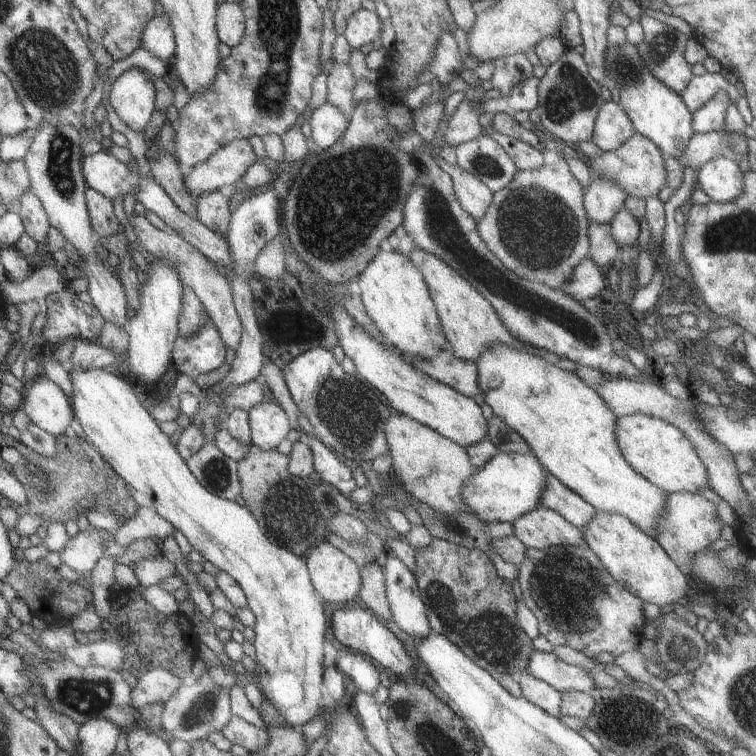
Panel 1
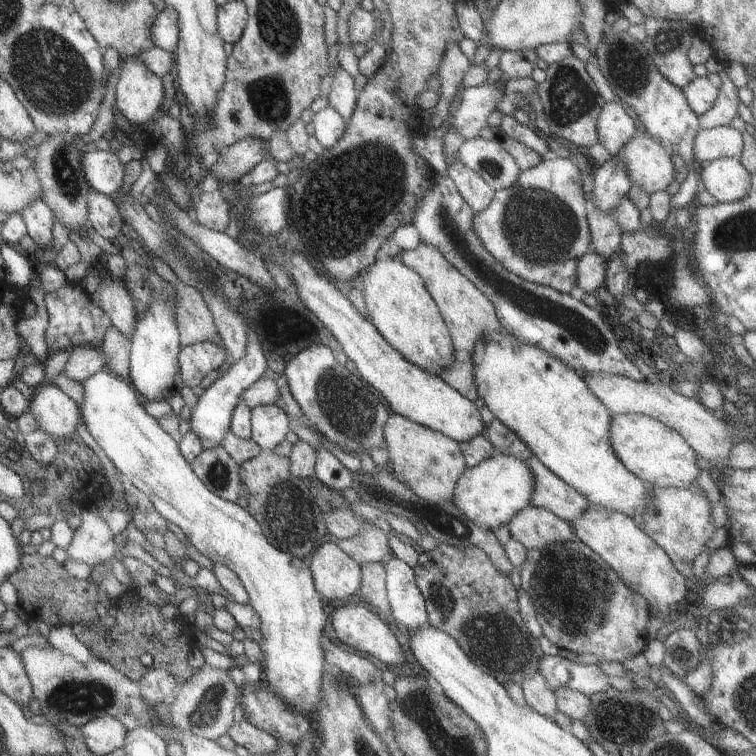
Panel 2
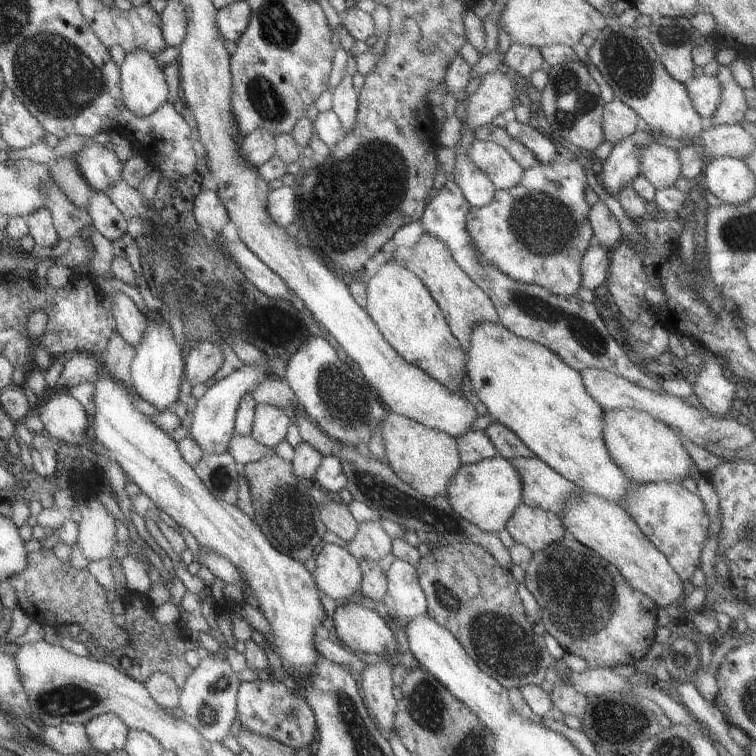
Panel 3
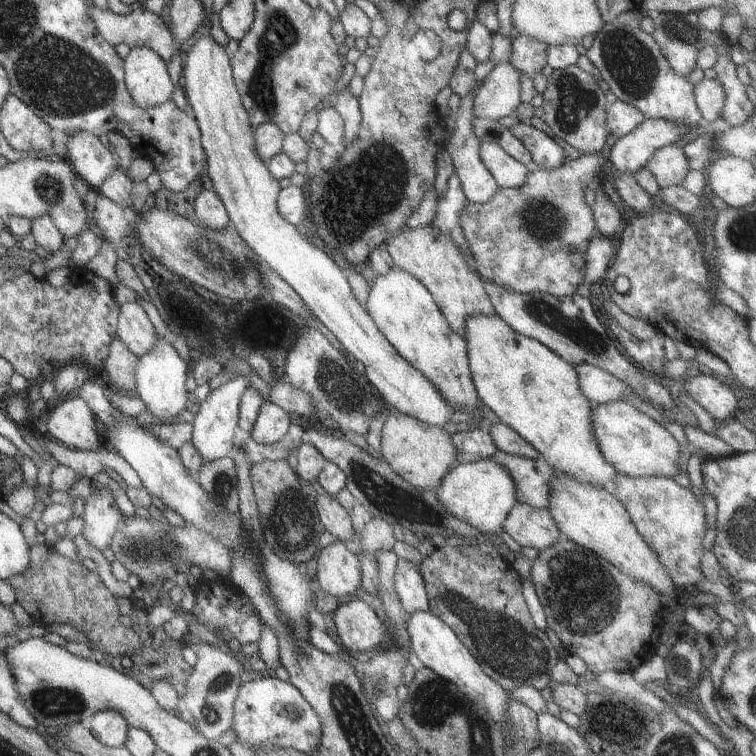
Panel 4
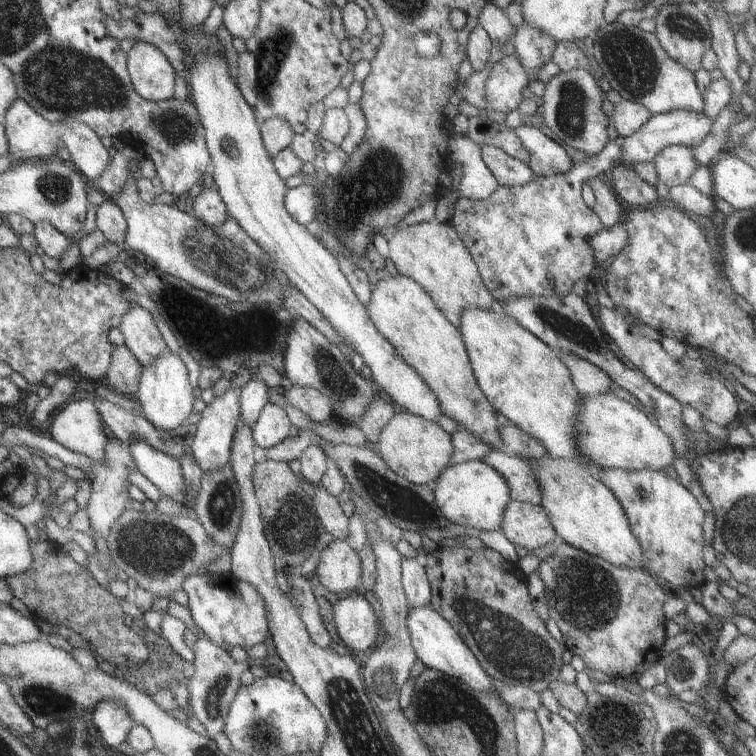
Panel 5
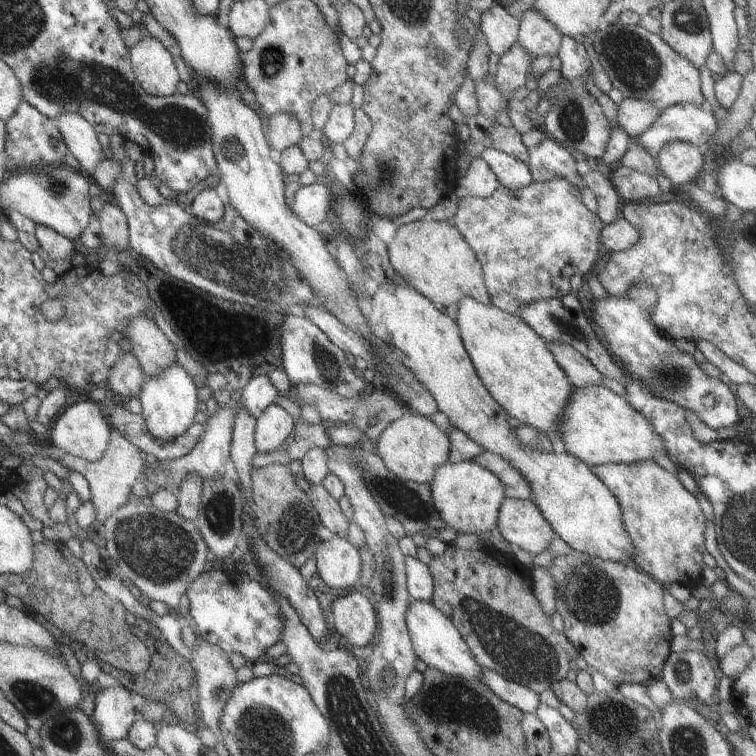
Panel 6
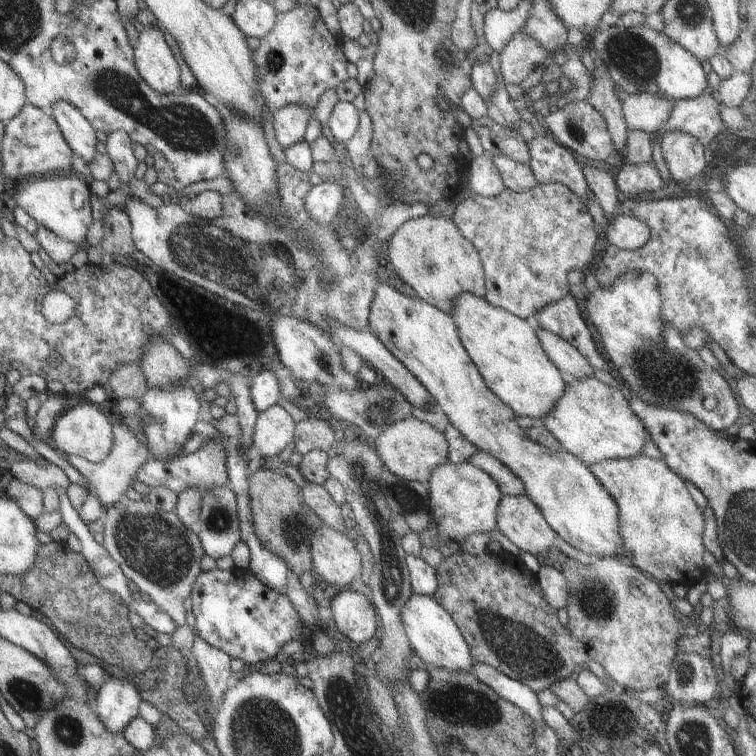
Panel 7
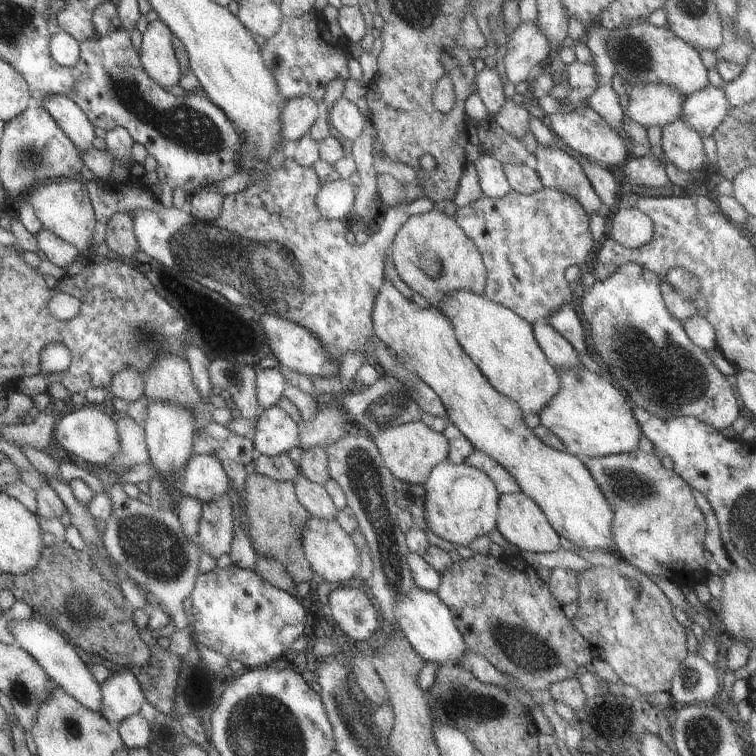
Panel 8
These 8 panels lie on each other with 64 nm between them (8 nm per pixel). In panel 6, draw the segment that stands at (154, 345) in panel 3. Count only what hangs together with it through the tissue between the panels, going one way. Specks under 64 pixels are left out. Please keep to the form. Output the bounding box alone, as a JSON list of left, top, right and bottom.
[137,360,198,442]

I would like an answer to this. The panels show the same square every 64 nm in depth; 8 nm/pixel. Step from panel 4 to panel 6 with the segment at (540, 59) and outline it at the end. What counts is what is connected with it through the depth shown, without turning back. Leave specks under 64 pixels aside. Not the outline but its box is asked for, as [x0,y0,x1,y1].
[516,7,564,58]

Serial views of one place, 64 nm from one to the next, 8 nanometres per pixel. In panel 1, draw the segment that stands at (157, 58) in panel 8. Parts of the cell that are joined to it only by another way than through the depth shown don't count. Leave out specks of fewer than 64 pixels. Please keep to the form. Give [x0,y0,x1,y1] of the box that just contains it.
[110,68,156,132]

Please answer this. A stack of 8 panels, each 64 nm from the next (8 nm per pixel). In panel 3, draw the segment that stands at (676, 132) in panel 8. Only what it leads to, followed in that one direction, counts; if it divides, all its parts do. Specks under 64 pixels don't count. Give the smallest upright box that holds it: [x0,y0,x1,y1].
[639,143,681,189]

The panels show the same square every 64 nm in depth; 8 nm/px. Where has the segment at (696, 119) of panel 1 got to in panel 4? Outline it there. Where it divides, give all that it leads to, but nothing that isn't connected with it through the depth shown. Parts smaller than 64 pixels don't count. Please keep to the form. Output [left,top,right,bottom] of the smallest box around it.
[710,29,754,126]

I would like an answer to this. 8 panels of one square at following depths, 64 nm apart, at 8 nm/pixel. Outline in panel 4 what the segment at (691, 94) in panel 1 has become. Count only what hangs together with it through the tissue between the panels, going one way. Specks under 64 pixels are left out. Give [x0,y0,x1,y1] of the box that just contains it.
[694,78,726,123]

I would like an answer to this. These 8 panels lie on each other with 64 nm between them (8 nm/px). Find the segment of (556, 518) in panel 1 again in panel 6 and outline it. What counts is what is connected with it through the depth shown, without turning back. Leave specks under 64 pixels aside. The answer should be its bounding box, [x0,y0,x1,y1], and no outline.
[497,497,556,556]

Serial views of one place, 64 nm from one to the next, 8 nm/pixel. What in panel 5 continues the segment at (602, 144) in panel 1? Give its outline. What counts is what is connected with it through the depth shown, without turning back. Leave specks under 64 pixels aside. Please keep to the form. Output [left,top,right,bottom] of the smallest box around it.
[612,99,652,137]

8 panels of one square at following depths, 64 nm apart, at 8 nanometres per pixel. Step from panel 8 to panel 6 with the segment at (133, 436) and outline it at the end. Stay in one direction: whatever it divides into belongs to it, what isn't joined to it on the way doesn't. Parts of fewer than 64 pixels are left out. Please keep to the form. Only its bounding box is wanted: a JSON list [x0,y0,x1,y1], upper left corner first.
[58,430,145,522]

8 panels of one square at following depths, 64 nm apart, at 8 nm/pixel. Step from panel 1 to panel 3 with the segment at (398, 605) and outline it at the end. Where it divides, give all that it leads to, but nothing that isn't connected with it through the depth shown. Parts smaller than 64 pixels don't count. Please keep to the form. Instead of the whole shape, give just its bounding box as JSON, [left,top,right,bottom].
[387,559,427,626]

